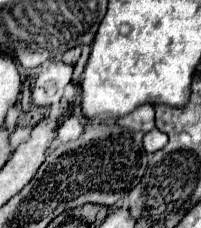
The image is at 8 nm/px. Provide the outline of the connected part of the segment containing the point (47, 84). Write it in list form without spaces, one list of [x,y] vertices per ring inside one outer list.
[[[54,60],[50,64],[50,68],[38,76],[36,86],[32,90],[32,102],[40,108],[56,106],[64,94],[64,88],[68,86],[70,78],[72,78],[72,66]]]

